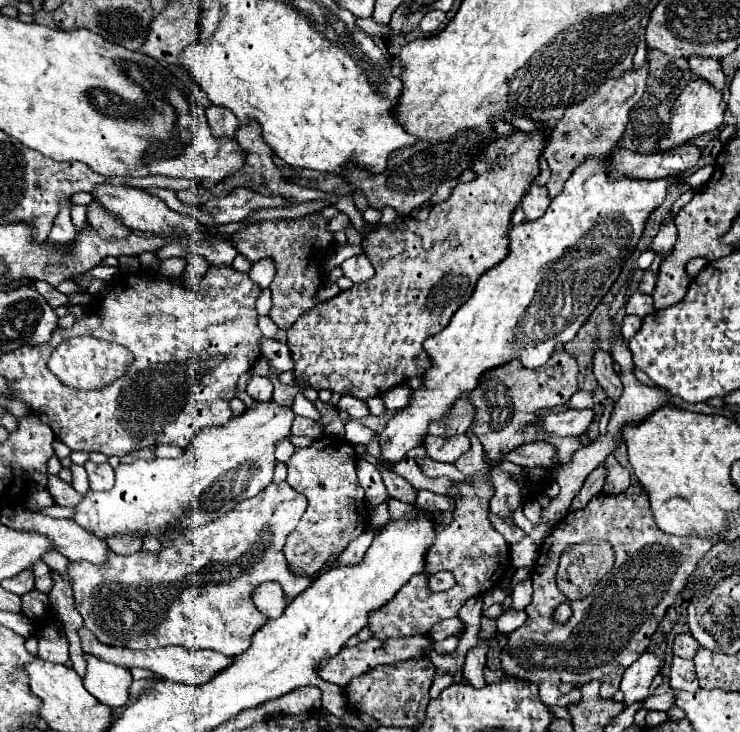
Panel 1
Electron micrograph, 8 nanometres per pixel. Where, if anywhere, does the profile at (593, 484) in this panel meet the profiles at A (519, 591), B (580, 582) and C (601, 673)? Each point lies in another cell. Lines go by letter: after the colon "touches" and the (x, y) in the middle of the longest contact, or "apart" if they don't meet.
A: apart
B: apart
C: touches (586, 505)

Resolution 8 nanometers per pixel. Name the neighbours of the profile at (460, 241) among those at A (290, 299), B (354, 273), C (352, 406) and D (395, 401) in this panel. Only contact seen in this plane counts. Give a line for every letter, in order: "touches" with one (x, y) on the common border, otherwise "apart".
A: touches (300, 315)
B: touches (372, 266)
C: touches (353, 396)
D: touches (391, 388)

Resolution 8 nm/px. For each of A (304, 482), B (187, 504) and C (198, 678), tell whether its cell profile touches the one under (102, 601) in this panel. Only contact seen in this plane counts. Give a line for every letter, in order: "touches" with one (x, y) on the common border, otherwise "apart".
A: touches (293, 530)
B: touches (228, 511)
C: touches (154, 648)

